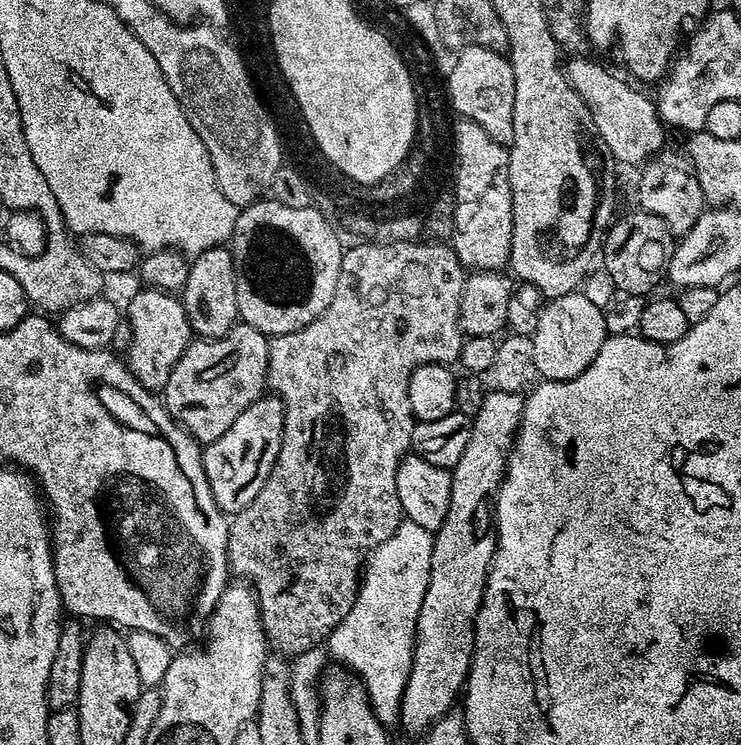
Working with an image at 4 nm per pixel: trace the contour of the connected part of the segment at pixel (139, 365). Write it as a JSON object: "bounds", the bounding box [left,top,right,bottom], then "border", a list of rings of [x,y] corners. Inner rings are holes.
{"bounds":[126,286,194,390],"border":[[[147,286],[139,289],[132,296],[132,301],[126,308],[126,323],[132,331],[132,345],[126,353],[128,369],[142,382],[142,386],[153,390],[162,390],[170,378],[170,370],[182,358],[194,339],[191,324],[179,295],[163,292]]]}

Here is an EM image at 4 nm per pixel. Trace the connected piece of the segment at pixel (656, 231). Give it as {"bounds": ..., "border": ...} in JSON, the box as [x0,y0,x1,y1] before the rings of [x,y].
{"bounds":[602,210,677,297],"border":[[[633,210],[609,230],[608,237],[604,240],[604,252],[602,248],[602,268],[610,274],[610,278],[614,278],[617,293],[647,297],[652,294],[647,292],[652,292],[660,283],[665,283],[676,245],[677,241],[662,218],[649,212]]]}

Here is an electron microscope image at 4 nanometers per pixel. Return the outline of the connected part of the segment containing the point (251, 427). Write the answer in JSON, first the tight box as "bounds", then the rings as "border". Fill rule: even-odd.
{"bounds":[203,394,284,514],"border":[[[265,394],[254,401],[249,408],[238,414],[238,419],[230,425],[230,430],[214,442],[203,445],[204,469],[214,494],[214,502],[226,514],[235,514],[246,510],[258,490],[270,478],[276,466],[278,450],[282,446],[284,429],[284,404],[275,395]]]}

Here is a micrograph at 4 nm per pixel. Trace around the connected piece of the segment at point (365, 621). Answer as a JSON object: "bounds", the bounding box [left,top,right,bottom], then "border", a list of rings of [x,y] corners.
{"bounds":[326,518,433,726],"border":[[[406,518],[401,520],[398,530],[394,530],[394,534],[390,534],[390,538],[386,538],[386,542],[382,542],[382,546],[378,546],[368,557],[354,606],[350,606],[350,614],[346,614],[346,618],[326,641],[326,649],[336,662],[360,677],[368,691],[368,701],[372,704],[374,714],[385,726],[396,726],[400,722],[400,704],[403,702],[414,658],[418,610],[422,610],[422,598],[426,598],[426,586],[430,582],[433,539],[433,533],[422,530],[418,522],[410,522]]]}

